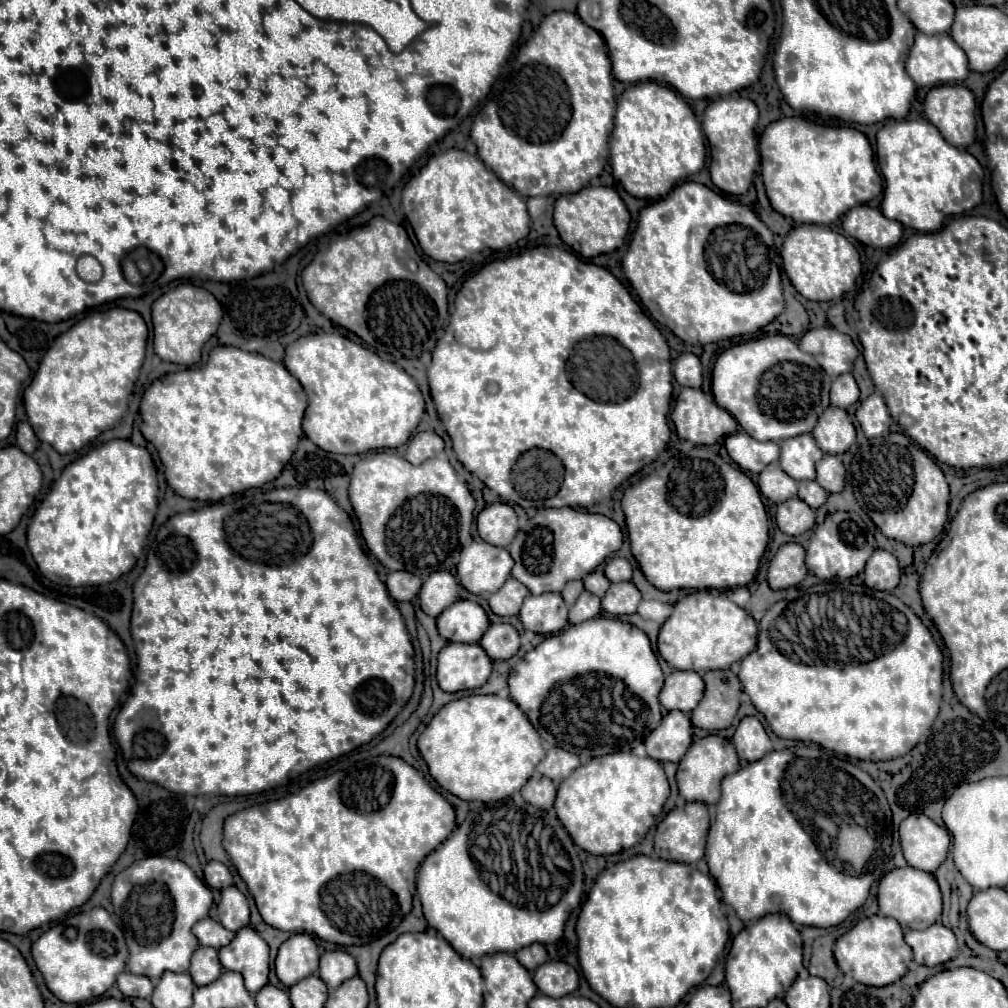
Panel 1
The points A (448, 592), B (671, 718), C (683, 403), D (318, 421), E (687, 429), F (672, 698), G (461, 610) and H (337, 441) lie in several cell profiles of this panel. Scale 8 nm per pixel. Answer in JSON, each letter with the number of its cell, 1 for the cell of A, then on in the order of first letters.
{"A":1,"B":2,"C":3,"D":4,"E":3,"F":5,"G":6,"H":4}

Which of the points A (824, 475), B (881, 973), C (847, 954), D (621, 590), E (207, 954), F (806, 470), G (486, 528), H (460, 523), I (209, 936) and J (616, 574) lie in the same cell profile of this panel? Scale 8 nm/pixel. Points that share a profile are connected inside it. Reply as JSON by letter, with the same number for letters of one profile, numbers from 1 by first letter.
{"A":1,"B":2,"C":2,"D":3,"E":4,"F":5,"G":6,"H":7,"I":8,"J":9}

